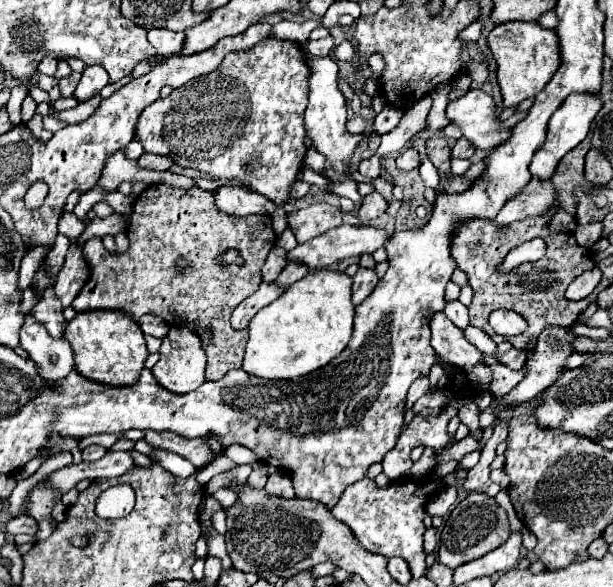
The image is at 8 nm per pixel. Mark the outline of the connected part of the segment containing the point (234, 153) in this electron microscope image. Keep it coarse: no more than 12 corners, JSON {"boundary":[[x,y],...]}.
{"boundary":[[270,36],[138,116],[144,152],[276,202],[310,66]]}

